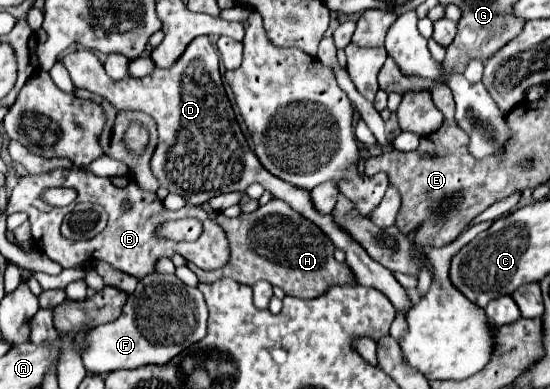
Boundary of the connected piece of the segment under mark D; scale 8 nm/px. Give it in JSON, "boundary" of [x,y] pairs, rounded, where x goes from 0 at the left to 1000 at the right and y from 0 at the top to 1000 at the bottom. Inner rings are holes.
{"boundary":[[[355,95],[336,126],[333,147],[311,177],[282,177],[278,193],[256,203],[224,203],[224,208],[198,203],[187,177],[187,162],[176,152],[176,141],[169,141],[158,126],[133,131],[107,157],[125,183],[136,224],[184,244],[213,285],[249,280],[282,306],[289,362],[278,388],[271,429],[289,476],[300,481],[307,496],[329,501],[340,517],[340,527],[344,522],[362,527],[376,522],[395,501],[420,491],[445,491],[456,470],[475,470],[496,506],[525,522],[529,537],[547,548],[555,563],[569,568],[605,620],[609,635],[627,645],[631,681],[645,702],[653,733],[693,748],[722,799],[740,810],[751,779],[740,748],[722,728],[715,702],[693,686],[685,671],[671,666],[660,635],[649,635],[649,625],[642,625],[642,614],[635,614],[627,594],[613,594],[598,553],[576,553],[576,542],[569,542],[569,527],[562,522],[562,491],[544,491],[540,481],[525,481],[525,470],[511,470],[511,460],[489,450],[489,440],[475,429],[475,419],[453,383],[435,332],[435,316],[424,301],[420,265],[402,219],[398,136],[391,131],[391,121],[380,111],[376,95]]]}

